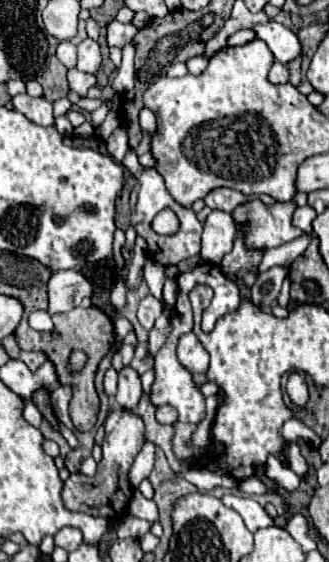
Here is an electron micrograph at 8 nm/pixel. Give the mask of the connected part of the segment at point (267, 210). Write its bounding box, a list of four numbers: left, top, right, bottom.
[233,199,303,249]

